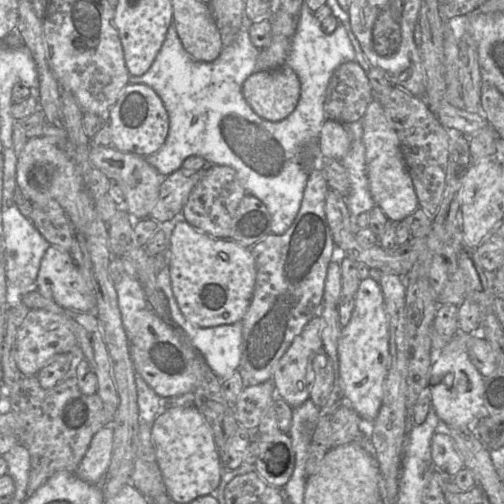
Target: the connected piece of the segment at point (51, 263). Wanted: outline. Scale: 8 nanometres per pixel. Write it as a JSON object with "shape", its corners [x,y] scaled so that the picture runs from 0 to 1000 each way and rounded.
{"shape":[[[97,488],[81,514],[71,565],[87,589],[129,611],[188,621],[185,552],[167,552],[137,498]]]}

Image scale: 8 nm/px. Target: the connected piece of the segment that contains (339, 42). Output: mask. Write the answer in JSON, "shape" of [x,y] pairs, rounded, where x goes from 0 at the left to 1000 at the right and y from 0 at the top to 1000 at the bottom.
{"shape":[[[603,4],[599,10],[599,16],[597,16],[597,22],[595,22],[595,34],[593,34],[589,58],[587,58],[587,63],[579,77],[577,101],[567,119],[567,129],[577,133],[579,139],[585,141],[585,145],[589,147],[589,151],[595,159],[595,194],[593,194],[587,214],[565,236],[562,236],[558,240],[534,240],[534,238],[518,234],[502,220],[502,216],[496,212],[496,208],[486,198],[486,194],[482,190],[482,183],[480,183],[480,171],[482,171],[482,165],[486,163],[486,159],[500,145],[512,141],[510,139],[510,113],[514,109],[516,99],[512,95],[508,95],[496,79],[494,62],[492,62],[494,44],[498,44],[498,42],[494,42],[490,38],[488,50],[480,50],[466,79],[456,89],[442,93],[435,113],[421,123],[395,123],[395,121],[385,119],[377,111],[377,107],[365,97],[361,83],[353,71],[347,50],[345,50],[345,46],[341,46],[333,56],[329,75],[304,123],[304,127],[300,129],[300,133],[294,137],[294,141],[288,147],[284,147],[280,151],[260,151],[258,149],[256,165],[258,167],[288,167],[288,169],[298,171],[319,194],[319,198],[323,200],[325,210],[331,218],[331,224],[333,224],[335,258],[333,258],[333,268],[327,278],[327,284],[312,302],[308,302],[306,306],[300,306],[298,310],[288,312],[290,319],[298,327],[308,331],[312,335],[312,339],[317,345],[321,345],[323,349],[333,349],[339,343],[353,337],[357,331],[361,331],[363,319],[373,310],[393,308],[393,310],[401,310],[403,313],[407,313],[413,327],[446,327],[446,329],[454,329],[454,331],[462,333],[468,339],[484,375],[488,377],[488,383],[500,385],[506,391],[510,391],[512,395],[516,395],[532,413],[532,417],[538,425],[538,462],[548,464],[548,466],[560,466],[573,454],[573,450],[581,442],[581,438],[593,419],[597,401],[599,401],[603,377],[605,377],[615,341],[611,341],[603,333],[601,325],[597,323],[595,312],[597,312],[597,304],[607,294],[621,292],[625,288],[631,290],[633,268],[635,268],[641,244],[647,236],[647,226],[643,220],[643,202],[645,202],[645,192],[647,192],[649,171],[651,171],[653,159],[657,155],[657,149],[661,147],[663,139],[677,127],[681,127],[685,123],[692,123],[692,121],[702,121],[706,117],[706,109],[704,109],[702,93],[696,85],[696,79],[687,63],[683,50],[679,46],[673,46],[673,50],[669,52],[669,56],[665,58],[665,62],[661,65],[645,67],[637,60],[637,44],[627,38],[621,22],[615,20],[615,16]]]}

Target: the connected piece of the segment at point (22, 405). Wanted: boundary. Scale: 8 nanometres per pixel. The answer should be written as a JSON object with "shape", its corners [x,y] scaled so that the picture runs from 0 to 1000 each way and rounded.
{"shape":[[[71,744],[46,746],[20,770],[18,800],[38,839],[36,879],[46,881],[60,901],[54,986],[111,937],[149,937],[183,867],[202,847],[220,843],[198,786],[192,780],[165,782],[151,746],[123,752],[99,772],[83,770]]]}

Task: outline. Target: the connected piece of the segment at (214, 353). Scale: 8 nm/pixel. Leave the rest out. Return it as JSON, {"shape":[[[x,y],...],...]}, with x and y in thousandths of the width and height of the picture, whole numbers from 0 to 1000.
{"shape":[[[333,526],[323,530],[323,534],[312,544],[310,556],[333,595],[341,633],[371,661],[381,683],[397,698],[423,738],[438,754],[442,750],[454,750],[464,736],[472,732],[476,722],[480,637],[468,637],[460,643],[440,643],[423,649],[397,649],[385,645],[365,629],[351,603],[341,577],[337,530]]]}

